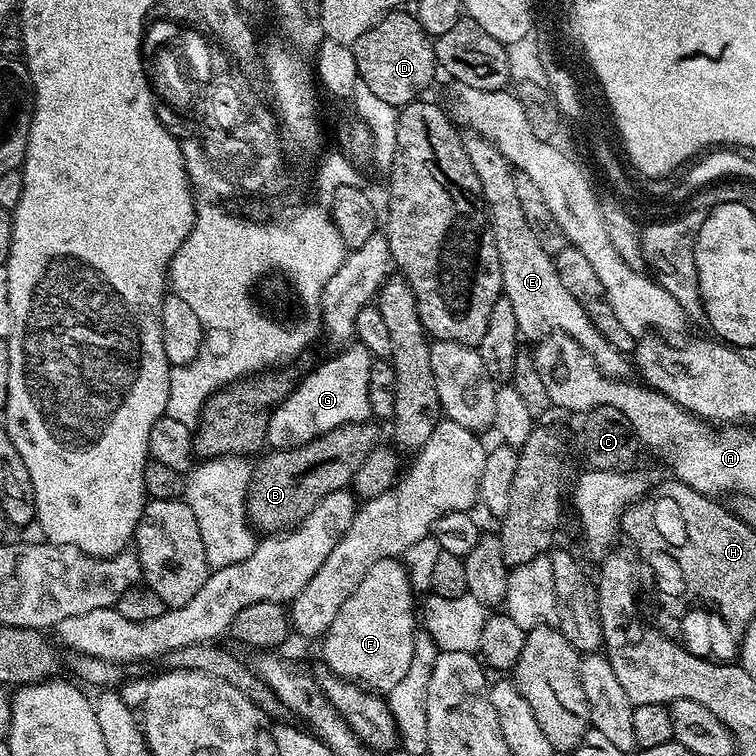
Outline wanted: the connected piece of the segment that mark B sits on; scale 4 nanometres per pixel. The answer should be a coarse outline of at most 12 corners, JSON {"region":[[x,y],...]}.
{"region":[[372,422],[265,451],[248,522],[288,532],[347,489],[378,446]]}

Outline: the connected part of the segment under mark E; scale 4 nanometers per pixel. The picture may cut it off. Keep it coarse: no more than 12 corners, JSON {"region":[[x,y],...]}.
{"region":[[468,134],[521,337],[574,338],[603,376],[627,377],[629,357],[606,342],[556,261],[538,246],[514,174],[482,136]]}

